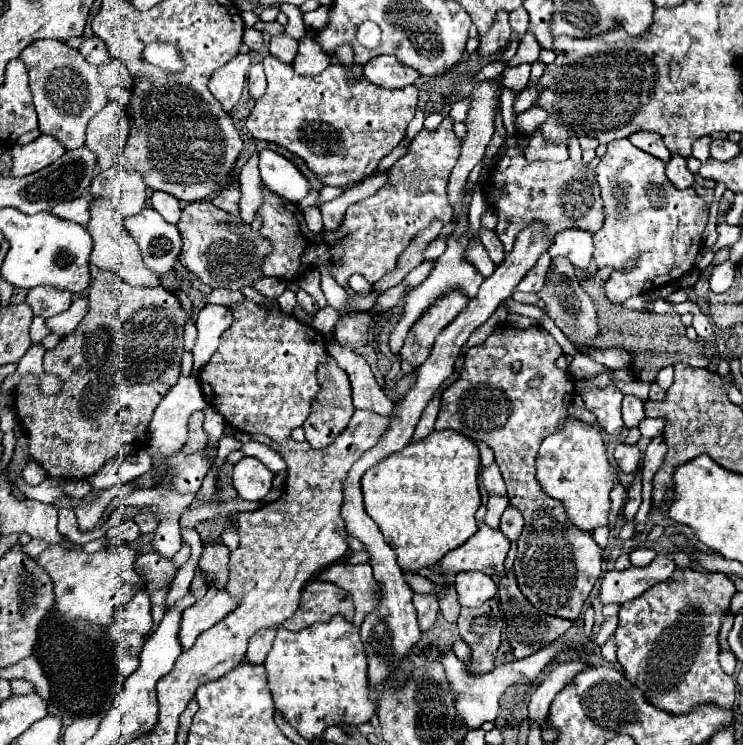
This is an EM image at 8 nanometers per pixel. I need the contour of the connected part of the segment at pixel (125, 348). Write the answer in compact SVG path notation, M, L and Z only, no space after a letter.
M100 269L96 273L96 277L90 281L90 293L88 293L88 313L84 315L84 319L78 323L78 327L66 335L54 349L44 353L44 371L50 375L60 377L62 381L62 391L56 395L44 395L40 391L40 379L36 375L24 375L20 385L16 387L16 413L18 419L22 423L22 427L28 433L28 447L30 447L30 457L40 463L46 473L50 477L60 477L60 479L68 479L68 477L76 477L76 479L86 479L88 475L92 475L98 467L102 467L108 459L116 457L116 455L130 455L130 453L138 453L140 449L146 447L148 443L148 425L152 421L152 413L156 409L156 405L162 401L162 397L166 395L166 391L176 383L178 375L180 375L180 359L184 353L184 345L182 345L182 333L184 333L184 311L180 307L180 301L164 287L132 287L126 281L122 281L120 277L116 277L116 273L108 273L108 269Z

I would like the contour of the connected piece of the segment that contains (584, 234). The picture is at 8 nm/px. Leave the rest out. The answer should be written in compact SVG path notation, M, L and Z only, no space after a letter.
M564 229L564 233L556 235L548 253L552 253L552 257L564 255L574 267L586 269L592 259L592 233L584 229Z

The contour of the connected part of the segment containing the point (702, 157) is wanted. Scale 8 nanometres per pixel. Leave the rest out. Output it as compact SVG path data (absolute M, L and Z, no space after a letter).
M704 136L694 141L692 146L692 155L702 163L706 162L710 157L710 144L712 138Z

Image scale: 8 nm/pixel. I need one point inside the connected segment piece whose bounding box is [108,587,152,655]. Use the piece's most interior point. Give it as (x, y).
(132, 622)

